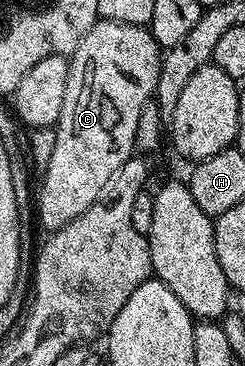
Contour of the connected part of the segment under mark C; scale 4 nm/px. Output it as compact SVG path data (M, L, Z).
M99 19L88 30L88 34L84 34L80 46L74 51L74 55L69 57L68 86L64 94L64 110L60 110L60 118L56 125L56 146L52 146L52 158L44 166L43 172L46 173L42 176L42 189L38 192L38 220L46 227L46 230L62 228L68 222L72 222L72 218L84 214L84 210L88 210L88 206L92 206L92 202L96 202L96 198L102 193L107 182L116 174L116 170L120 170L120 166L124 166L124 162L130 159L135 151L134 135L136 134L136 122L140 122L140 110L146 105L147 100L154 96L154 87L158 81L159 59L160 49L158 43L154 41L149 27Z

